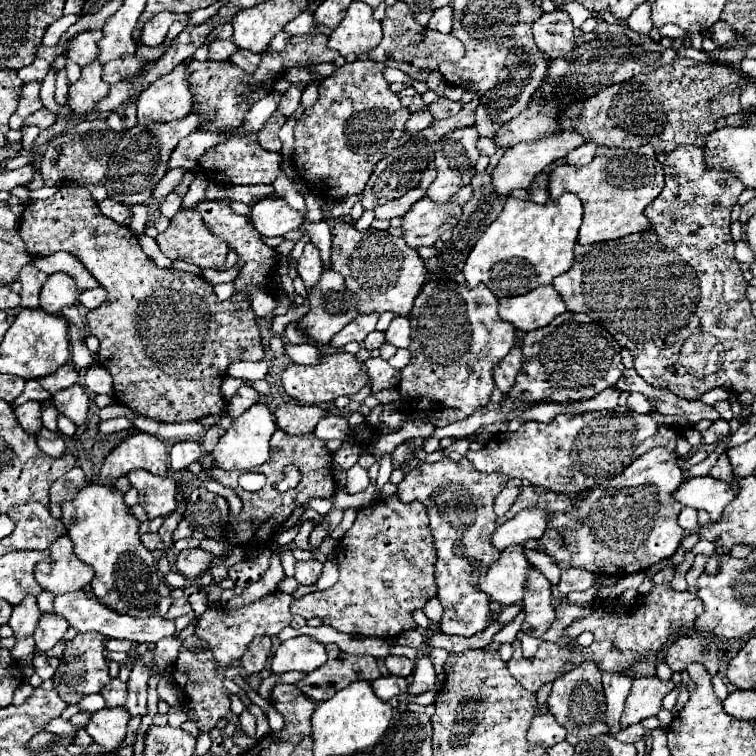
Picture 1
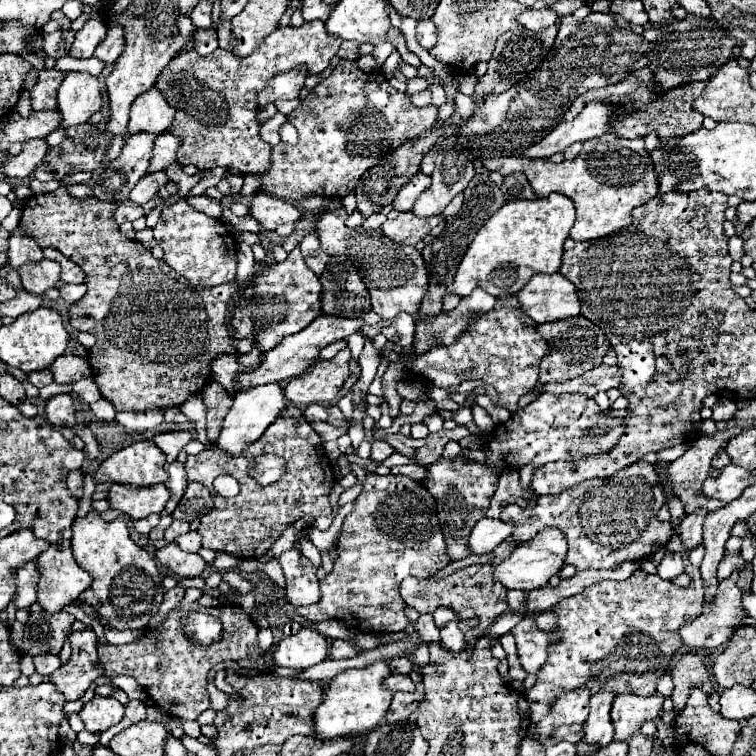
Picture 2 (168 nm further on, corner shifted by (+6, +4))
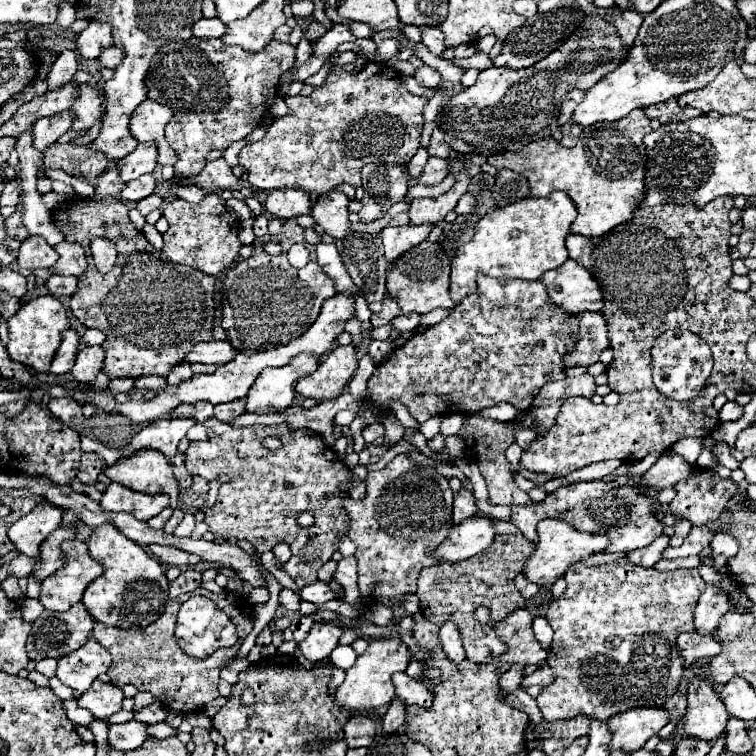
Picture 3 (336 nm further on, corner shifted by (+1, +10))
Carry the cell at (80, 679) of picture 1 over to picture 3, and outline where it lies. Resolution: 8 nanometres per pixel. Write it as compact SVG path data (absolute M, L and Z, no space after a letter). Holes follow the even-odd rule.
M87 638L87 642L79 650L59 660L57 678L65 686L83 694L91 688L95 678L99 678L109 670L109 666L111 666L111 654L105 648L101 648L99 642Z

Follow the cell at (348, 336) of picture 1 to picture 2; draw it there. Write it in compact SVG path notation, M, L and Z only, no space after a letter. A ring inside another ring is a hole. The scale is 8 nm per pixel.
M320 314L310 326L306 326L304 330L300 330L298 334L294 336L288 336L286 340L282 340L276 348L264 352L260 356L260 364L250 370L250 372L242 372L238 374L236 378L236 386L234 390L226 390L230 396L234 396L236 392L244 390L244 388L250 388L250 386L258 386L258 384L268 384L268 382L278 382L278 380L286 380L286 378L292 378L292 376L298 376L298 374L304 374L316 360L318 360L318 350L328 346L330 342L334 340L342 340L346 336L350 336L352 332L358 332L362 328L364 320L362 318L356 318L356 320L350 320L350 318L326 318L326 314Z

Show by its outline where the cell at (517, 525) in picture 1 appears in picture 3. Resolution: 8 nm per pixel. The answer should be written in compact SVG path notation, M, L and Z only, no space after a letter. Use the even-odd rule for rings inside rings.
M467 518L463 524L453 526L451 536L437 548L435 556L445 562L467 560L483 550L487 550L495 540L495 528L491 518Z

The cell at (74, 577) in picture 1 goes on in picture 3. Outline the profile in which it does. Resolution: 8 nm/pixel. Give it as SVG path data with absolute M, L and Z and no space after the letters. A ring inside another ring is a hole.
M75 538L65 540L61 542L61 550L65 554L63 568L41 582L39 602L51 612L63 612L71 608L83 598L87 584L103 574L103 568L91 560L85 542Z

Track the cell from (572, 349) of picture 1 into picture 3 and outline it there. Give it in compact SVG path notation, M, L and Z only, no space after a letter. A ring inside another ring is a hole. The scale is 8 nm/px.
M579 312L575 316L579 320L579 340L575 348L563 354L563 366L591 366L599 362L599 354L609 348L607 338L607 322L601 312Z

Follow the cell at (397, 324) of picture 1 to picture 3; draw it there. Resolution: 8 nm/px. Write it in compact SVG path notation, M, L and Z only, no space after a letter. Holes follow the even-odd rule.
M411 312L411 314L401 314L401 316L393 318L391 324L393 324L393 328L397 328L403 334L403 332L415 330L419 326L419 320L421 320L421 316L415 314L415 312Z

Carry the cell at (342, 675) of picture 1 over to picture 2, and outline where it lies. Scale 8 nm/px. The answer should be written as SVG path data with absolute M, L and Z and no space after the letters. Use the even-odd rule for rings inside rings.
M334 640L334 642L330 644L330 658L334 658L334 660L352 658L352 656L356 656L356 654L358 654L356 648L354 648L350 642L346 642L346 640Z

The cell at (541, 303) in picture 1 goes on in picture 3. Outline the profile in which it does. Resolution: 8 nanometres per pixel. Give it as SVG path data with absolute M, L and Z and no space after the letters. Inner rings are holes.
M567 260L563 266L549 270L539 280L547 286L551 302L569 314L603 308L599 284L595 284L595 278L573 260Z

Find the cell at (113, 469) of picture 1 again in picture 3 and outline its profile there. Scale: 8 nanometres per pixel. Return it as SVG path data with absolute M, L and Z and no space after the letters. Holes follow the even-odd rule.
M137 450L105 468L105 476L111 482L123 484L131 490L145 494L165 492L171 496L171 508L177 508L177 480L171 472L171 464L157 450Z

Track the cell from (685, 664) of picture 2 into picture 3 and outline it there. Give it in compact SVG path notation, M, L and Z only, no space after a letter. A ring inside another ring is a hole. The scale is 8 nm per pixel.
M693 678L687 686L687 698L689 706L683 718L685 732L693 738L703 738L707 742L719 738L729 716L723 700L713 690L713 686L703 678Z

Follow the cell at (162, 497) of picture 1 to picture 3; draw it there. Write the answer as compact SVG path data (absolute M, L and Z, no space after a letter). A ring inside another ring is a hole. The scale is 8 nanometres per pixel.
M113 482L103 492L103 498L99 504L103 510L129 512L137 520L147 522L149 518L157 516L163 508L169 506L169 496L167 494L141 494Z

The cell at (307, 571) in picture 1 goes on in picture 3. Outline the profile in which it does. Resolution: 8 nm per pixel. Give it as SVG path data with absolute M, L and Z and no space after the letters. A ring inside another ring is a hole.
M319 580L303 586L299 590L299 594L301 594L301 600L313 602L313 604L325 604L325 602L329 602L329 600L335 598L335 592L325 582L319 582Z

